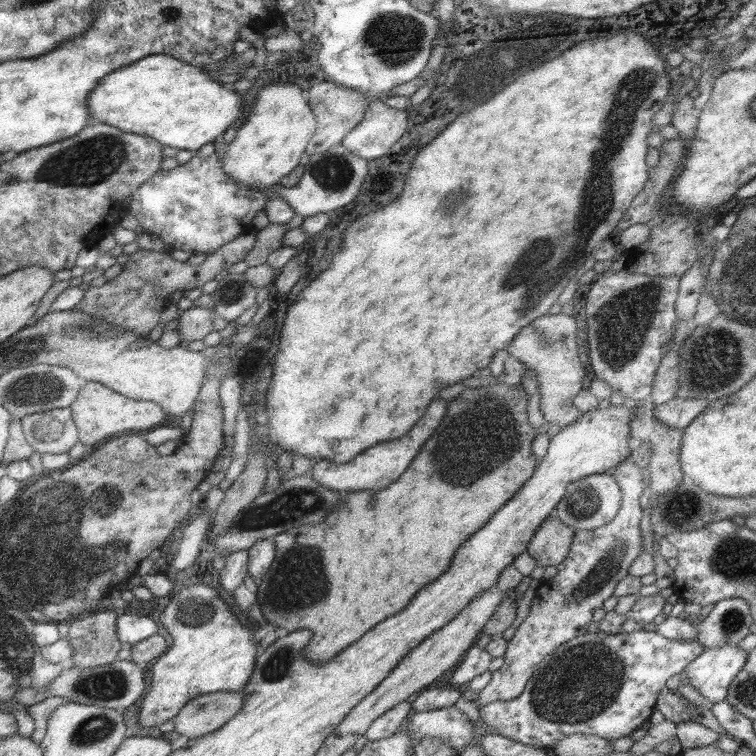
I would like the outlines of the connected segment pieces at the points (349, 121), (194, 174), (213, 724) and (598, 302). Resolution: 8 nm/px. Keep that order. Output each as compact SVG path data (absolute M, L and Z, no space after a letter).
M326 79L311 85L306 102L315 115L316 129L308 140L305 153L310 155L325 152L333 144L340 143L343 137L363 118L363 113L373 98L367 98L363 92L357 91Z
M215 142L203 145L184 164L156 172L130 195L131 200L124 213L134 216L145 232L157 236L171 250L179 249L190 253L203 252L203 254L211 254L226 242L239 236L243 228L251 226L251 219L257 212L264 210L268 201L265 190L248 186L239 188L228 178L216 153Z
M208 692L192 698L172 719L172 736L195 739L217 730L227 723L243 706L244 692Z
M625 268L618 271L603 271L595 276L594 280L590 283L591 287L586 294L585 314L586 324L588 325L588 349L589 358L594 376L599 380L606 382L613 392L620 394L626 401L636 403L638 401L648 400L652 389L652 380L656 368L659 366L662 359L661 348L665 342L671 338L671 328L674 326L676 320L675 301L678 293L679 276L643 276L641 274L631 274Z

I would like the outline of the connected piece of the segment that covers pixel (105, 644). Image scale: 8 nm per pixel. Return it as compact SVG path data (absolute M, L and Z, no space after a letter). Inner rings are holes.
M112 608L104 612L95 610L69 622L65 638L74 654L67 665L82 669L115 661L121 645L115 634L118 614Z

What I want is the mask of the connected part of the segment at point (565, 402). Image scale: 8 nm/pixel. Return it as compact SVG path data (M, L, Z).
M546 313L524 326L505 347L509 355L523 364L522 369L531 370L537 382L539 394L539 410L544 422L567 427L570 422L580 417L571 404L572 398L586 387L585 370L579 361L577 344L575 343L575 319L563 313Z

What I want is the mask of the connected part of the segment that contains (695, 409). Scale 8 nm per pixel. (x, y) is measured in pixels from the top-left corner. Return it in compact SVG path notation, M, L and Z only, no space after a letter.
M673 397L659 406L654 406L652 415L657 422L669 428L685 429L708 404L706 400Z

